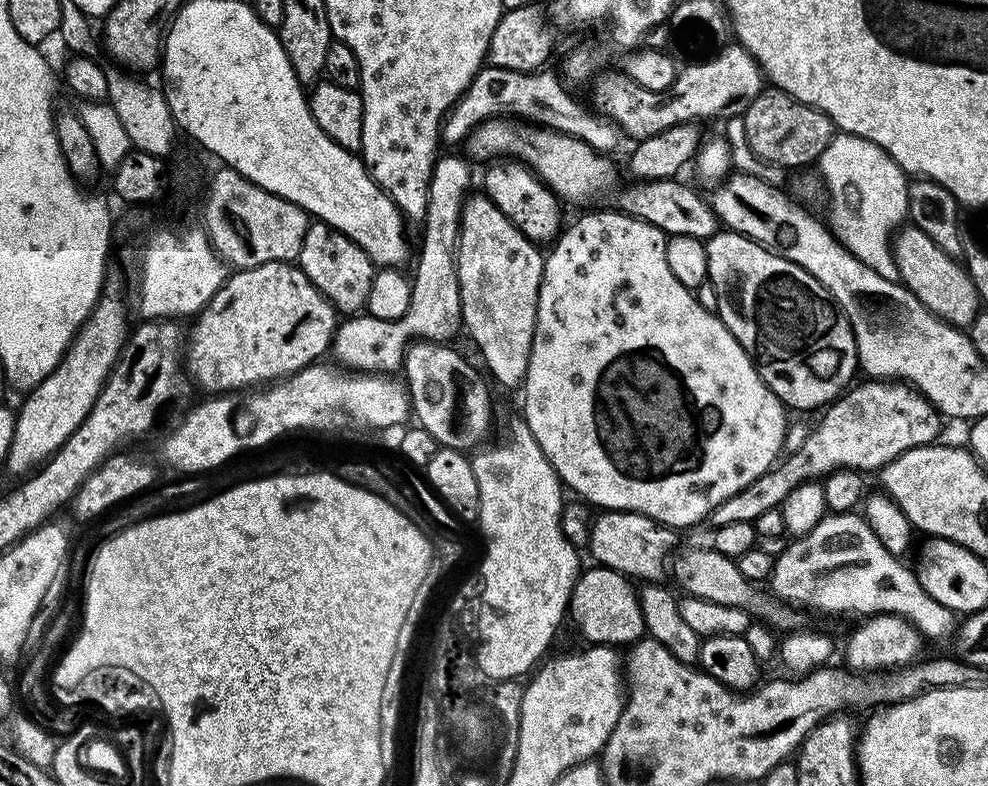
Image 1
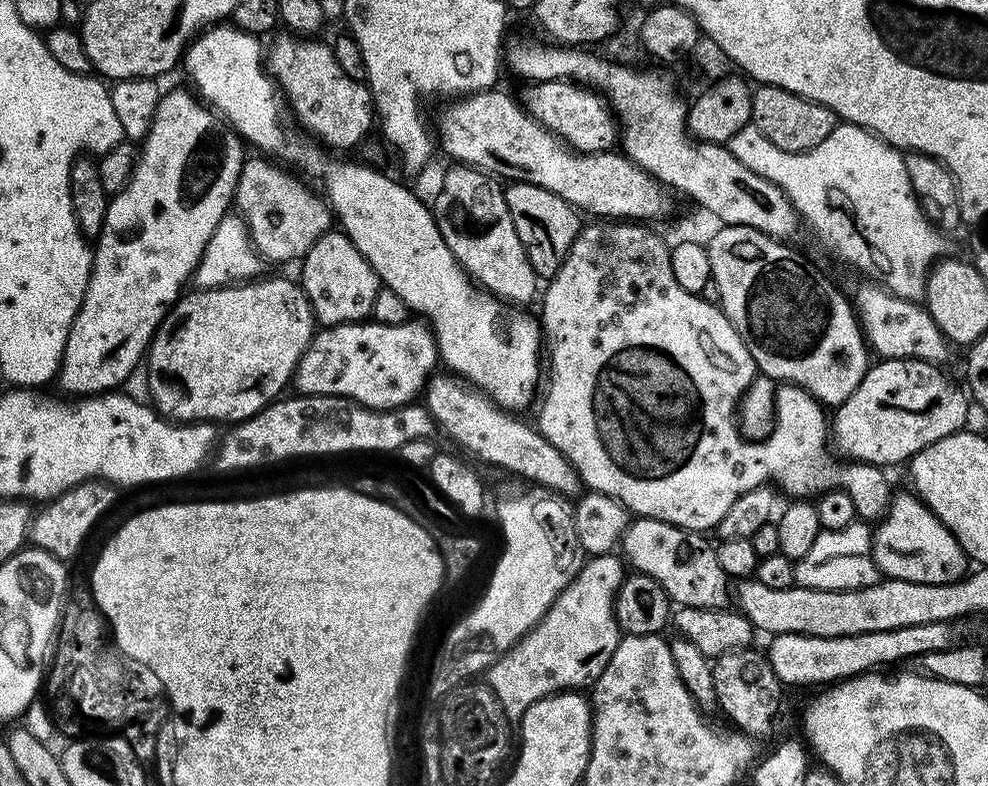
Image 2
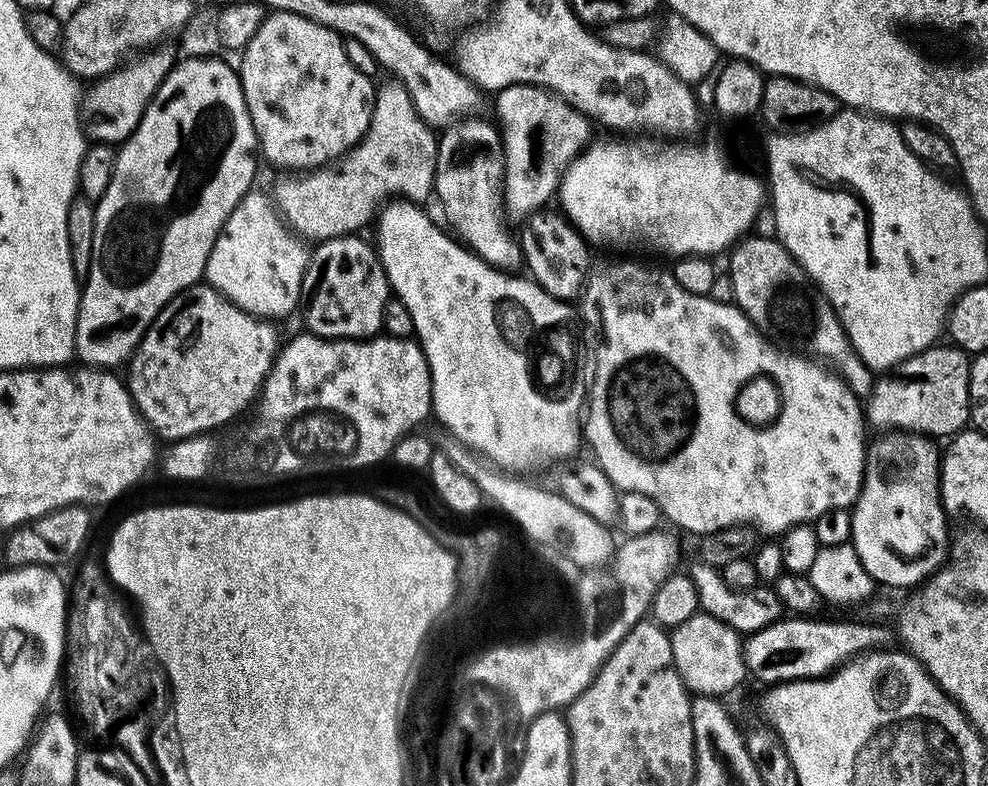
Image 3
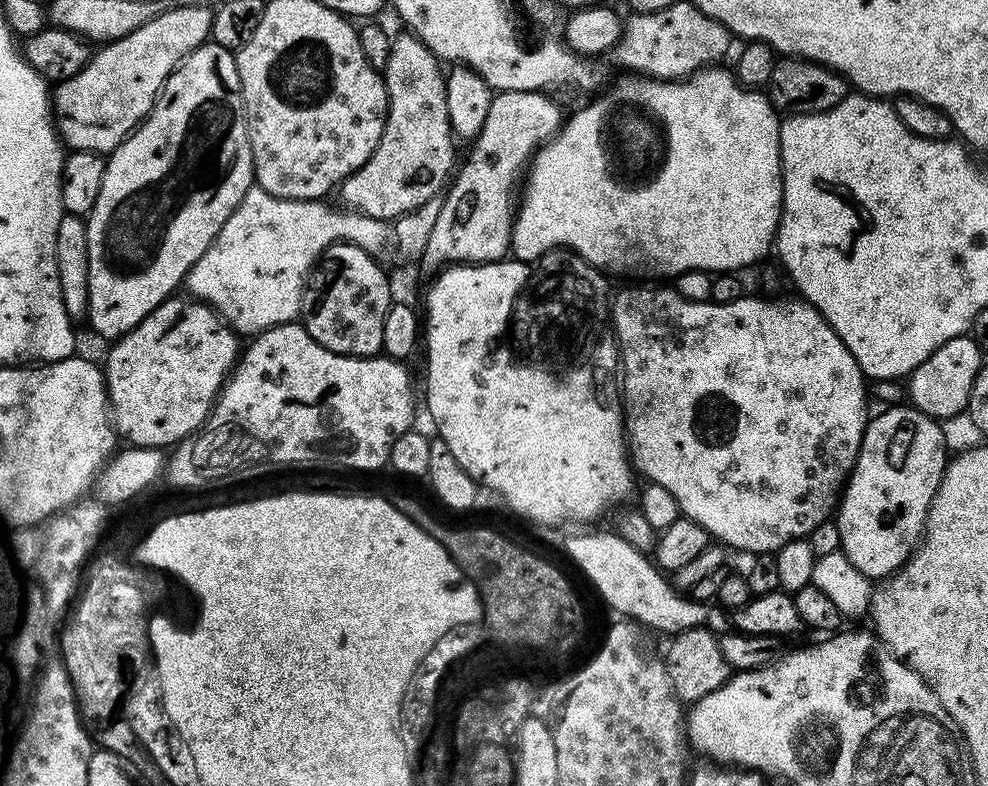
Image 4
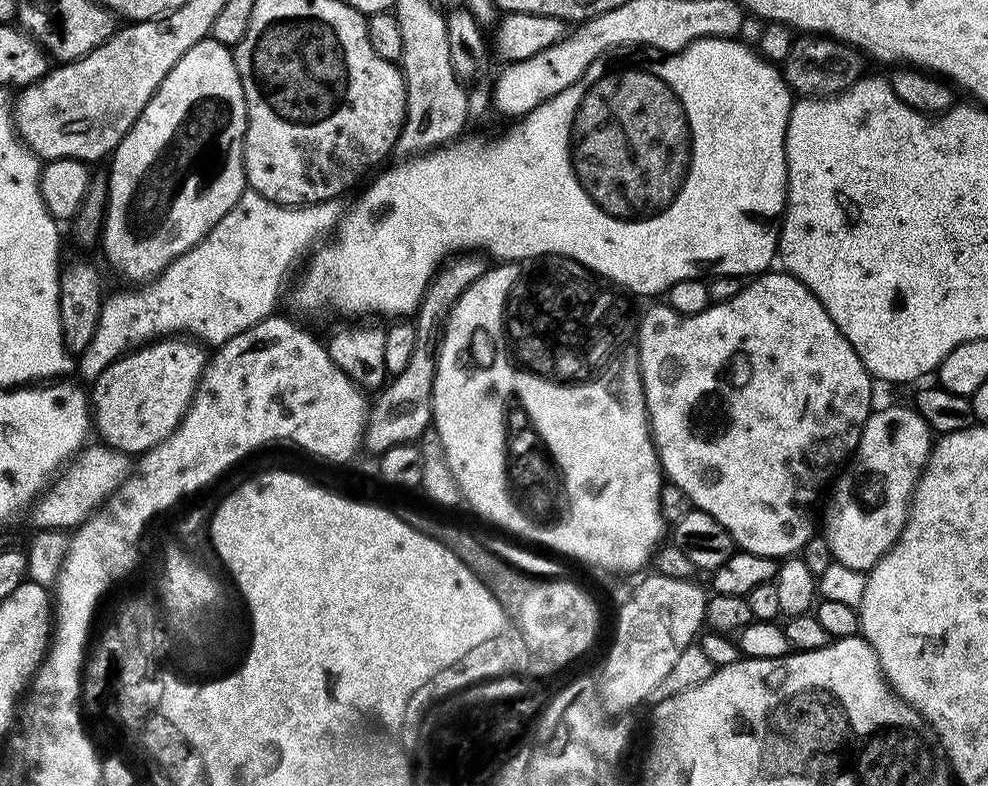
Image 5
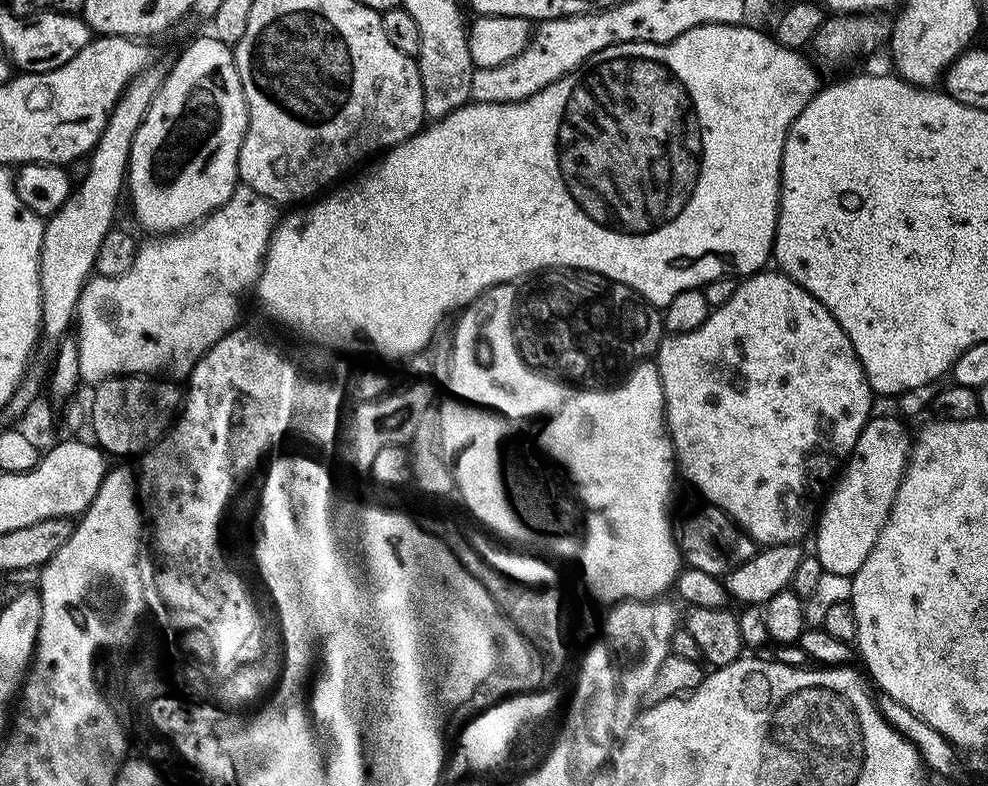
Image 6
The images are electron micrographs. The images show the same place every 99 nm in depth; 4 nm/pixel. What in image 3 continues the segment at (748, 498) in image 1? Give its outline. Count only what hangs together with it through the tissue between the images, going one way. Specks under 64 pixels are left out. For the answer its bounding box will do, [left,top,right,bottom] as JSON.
[866,346,969,438]

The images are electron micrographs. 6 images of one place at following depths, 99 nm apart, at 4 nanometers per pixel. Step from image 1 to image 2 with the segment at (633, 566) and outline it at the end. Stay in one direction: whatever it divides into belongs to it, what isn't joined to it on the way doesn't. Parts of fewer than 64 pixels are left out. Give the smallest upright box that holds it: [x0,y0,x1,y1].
[622,518,730,608]

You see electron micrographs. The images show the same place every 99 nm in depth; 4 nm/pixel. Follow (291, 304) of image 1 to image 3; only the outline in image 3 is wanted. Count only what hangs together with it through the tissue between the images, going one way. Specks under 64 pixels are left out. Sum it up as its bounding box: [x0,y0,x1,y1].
[126,282,282,442]

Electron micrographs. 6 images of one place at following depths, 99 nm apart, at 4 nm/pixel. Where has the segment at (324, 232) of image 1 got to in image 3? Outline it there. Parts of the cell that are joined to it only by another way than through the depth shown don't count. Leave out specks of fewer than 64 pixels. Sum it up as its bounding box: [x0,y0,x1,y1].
[300,234,390,340]

